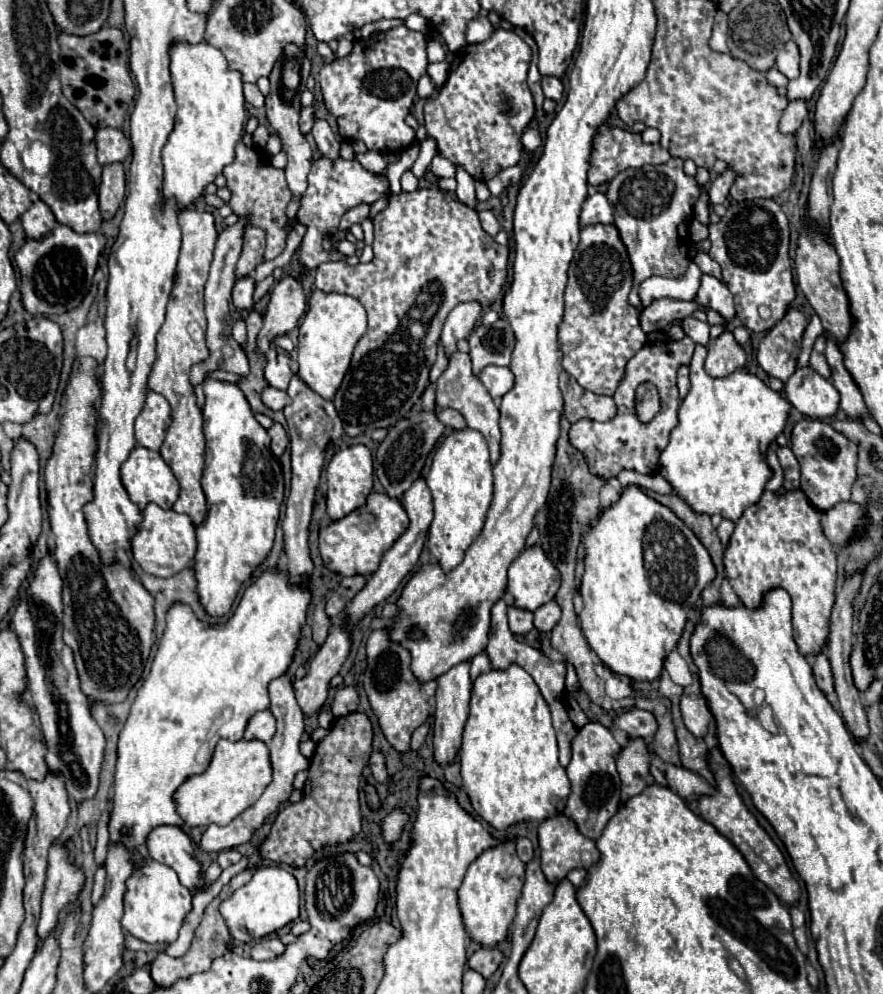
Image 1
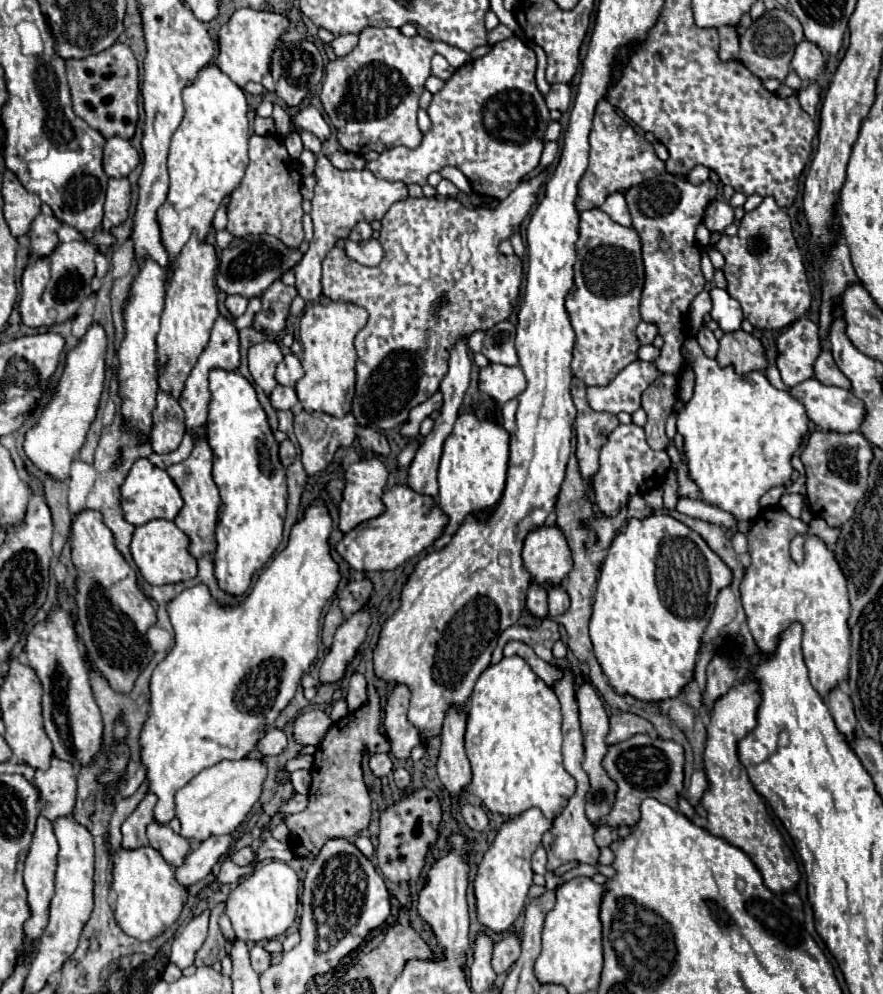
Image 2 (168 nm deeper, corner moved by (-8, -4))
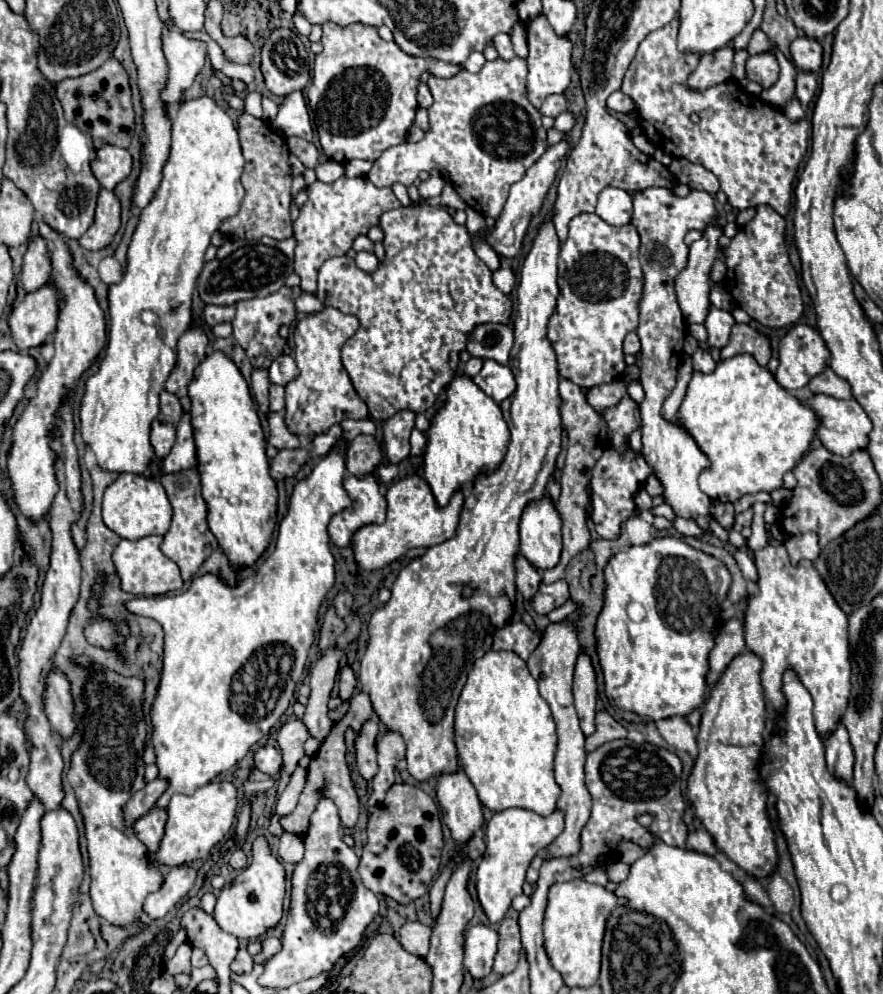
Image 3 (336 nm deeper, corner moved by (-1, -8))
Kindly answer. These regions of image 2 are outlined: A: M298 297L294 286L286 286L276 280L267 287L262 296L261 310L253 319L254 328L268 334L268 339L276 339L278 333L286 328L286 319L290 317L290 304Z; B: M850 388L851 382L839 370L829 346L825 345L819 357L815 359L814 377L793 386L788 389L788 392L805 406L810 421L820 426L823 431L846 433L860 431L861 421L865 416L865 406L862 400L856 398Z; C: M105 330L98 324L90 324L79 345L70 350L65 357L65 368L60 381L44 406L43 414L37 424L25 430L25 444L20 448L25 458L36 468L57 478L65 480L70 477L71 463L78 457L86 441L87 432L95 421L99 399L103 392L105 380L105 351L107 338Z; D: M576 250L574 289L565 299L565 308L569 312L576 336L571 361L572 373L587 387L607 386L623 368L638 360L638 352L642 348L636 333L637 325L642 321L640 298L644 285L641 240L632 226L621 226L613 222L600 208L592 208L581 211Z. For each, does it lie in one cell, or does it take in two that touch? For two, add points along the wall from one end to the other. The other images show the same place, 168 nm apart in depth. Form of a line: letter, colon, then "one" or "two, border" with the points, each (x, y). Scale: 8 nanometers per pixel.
A: one
B: two, border (813, 377), (816, 377), (822, 383), (837, 385), (849, 390)
C: one
D: one

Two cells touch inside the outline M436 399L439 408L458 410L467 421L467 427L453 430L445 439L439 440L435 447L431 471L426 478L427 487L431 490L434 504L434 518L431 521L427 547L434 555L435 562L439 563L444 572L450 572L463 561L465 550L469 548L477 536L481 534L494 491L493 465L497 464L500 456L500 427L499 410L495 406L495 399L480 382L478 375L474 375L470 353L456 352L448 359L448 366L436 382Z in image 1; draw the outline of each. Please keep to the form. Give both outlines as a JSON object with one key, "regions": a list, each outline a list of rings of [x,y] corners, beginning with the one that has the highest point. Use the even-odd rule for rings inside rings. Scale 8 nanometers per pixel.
{"regions":[[[[456,352],[448,359],[448,366],[436,382],[436,399],[439,408],[458,410],[467,421],[467,427],[483,434],[487,442],[491,465],[497,464],[500,456],[500,427],[499,410],[495,406],[495,399],[480,382],[478,375],[474,375],[470,353]]],[[[465,427],[453,430],[435,447],[431,471],[426,478],[434,504],[427,547],[444,572],[450,572],[463,561],[465,550],[481,534],[494,491],[493,465],[483,434]]]]}

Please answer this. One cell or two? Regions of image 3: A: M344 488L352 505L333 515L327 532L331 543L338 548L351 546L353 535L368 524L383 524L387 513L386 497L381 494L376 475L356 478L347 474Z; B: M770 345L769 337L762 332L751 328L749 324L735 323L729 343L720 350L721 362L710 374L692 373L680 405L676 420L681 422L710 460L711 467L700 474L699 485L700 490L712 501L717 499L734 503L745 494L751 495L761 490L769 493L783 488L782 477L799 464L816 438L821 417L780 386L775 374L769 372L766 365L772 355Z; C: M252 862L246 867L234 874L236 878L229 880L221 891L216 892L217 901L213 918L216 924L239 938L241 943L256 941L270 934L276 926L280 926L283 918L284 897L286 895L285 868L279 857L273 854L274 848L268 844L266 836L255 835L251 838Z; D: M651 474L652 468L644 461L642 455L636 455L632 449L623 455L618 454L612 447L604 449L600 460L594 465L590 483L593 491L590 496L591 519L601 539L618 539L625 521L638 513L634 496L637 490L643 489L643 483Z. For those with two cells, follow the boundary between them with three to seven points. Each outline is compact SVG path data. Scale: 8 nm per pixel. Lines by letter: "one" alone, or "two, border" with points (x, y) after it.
A: one
B: two, border (721, 360), (736, 353), (745, 352), (749, 353), (765, 367)
C: one
D: one

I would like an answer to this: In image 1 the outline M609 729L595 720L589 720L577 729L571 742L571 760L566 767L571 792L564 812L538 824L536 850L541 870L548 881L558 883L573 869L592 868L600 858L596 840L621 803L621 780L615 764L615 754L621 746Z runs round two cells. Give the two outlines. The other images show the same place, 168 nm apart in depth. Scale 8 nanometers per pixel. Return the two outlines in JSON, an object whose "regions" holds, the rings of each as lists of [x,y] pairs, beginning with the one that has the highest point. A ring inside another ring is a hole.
{"regions":[[[[589,720],[585,726],[579,727],[571,742],[571,760],[566,767],[571,792],[562,814],[574,820],[579,832],[593,841],[599,839],[621,803],[621,780],[615,764],[615,754],[621,750],[621,746],[609,729],[595,720]]],[[[557,814],[557,816],[542,820],[536,831],[539,840],[538,845],[536,845],[537,855],[540,858],[543,875],[548,881],[558,883],[558,881],[567,877],[568,872],[573,869],[592,868],[600,858],[596,841],[583,836],[574,820],[571,820],[565,814]]]]}

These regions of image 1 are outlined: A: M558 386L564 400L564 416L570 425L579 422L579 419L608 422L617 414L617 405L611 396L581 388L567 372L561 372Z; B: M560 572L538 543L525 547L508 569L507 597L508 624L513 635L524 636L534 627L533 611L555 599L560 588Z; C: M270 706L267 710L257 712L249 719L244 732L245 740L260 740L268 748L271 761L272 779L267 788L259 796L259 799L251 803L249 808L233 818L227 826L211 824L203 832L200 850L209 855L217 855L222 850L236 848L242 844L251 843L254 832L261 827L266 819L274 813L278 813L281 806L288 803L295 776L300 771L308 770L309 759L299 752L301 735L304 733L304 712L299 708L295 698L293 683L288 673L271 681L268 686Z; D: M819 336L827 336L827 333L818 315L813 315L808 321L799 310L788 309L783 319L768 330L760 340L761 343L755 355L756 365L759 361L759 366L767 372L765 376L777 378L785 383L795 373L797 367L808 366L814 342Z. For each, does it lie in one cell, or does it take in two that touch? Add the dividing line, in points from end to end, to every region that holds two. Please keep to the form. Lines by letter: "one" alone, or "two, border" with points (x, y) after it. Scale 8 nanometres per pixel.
A: one
B: two, border (508, 597), (517, 606), (529, 609), (532, 612)
C: two, border (268, 708), (275, 721), (275, 732), (272, 738), (265, 744)
D: two, border (808, 321), (801, 337), (800, 352), (797, 357), (798, 366)

